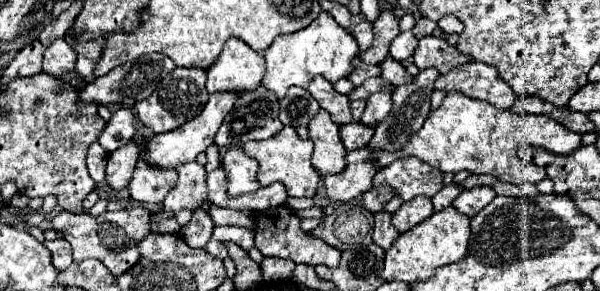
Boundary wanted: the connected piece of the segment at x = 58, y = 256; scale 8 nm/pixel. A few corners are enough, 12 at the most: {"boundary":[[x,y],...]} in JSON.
{"boundary":[[63,238],[45,242],[57,270],[73,262],[69,242]]}

